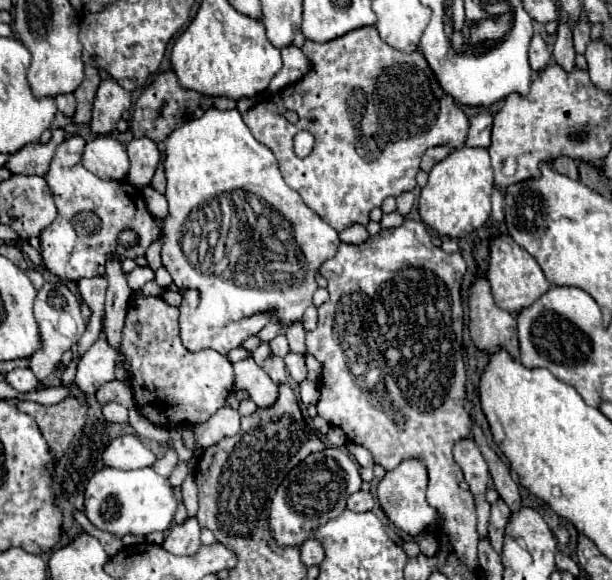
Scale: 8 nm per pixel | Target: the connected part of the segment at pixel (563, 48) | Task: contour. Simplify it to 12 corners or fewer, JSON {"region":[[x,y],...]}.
{"region":[[558,24],[554,58],[566,70],[574,70],[572,30]]}

